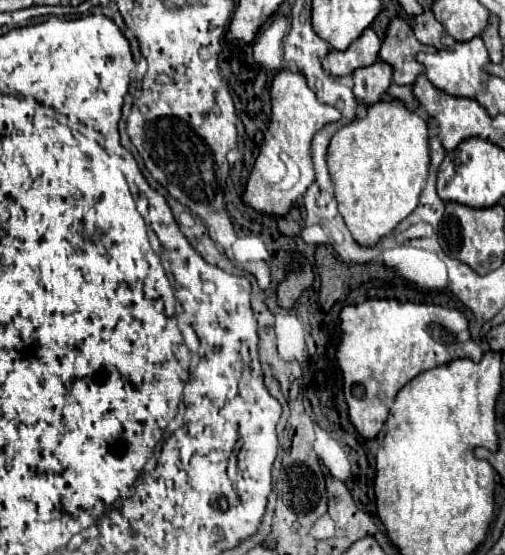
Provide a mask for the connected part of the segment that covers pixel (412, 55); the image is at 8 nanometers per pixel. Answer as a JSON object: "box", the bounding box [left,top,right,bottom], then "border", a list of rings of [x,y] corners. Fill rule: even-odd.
{"box":[380,18,437,86],"border":[[[394,18],[390,22],[386,38],[382,42],[380,60],[394,68],[394,82],[396,84],[412,86],[416,82],[416,76],[424,72],[424,66],[416,60],[416,54],[420,51],[435,53],[437,49],[433,47],[433,51],[428,51],[429,48],[425,51],[425,48],[430,45],[420,44],[412,32],[410,32],[410,36],[406,40],[398,40],[398,36],[396,36],[398,30],[406,28],[406,26],[408,24],[402,18]]]}

